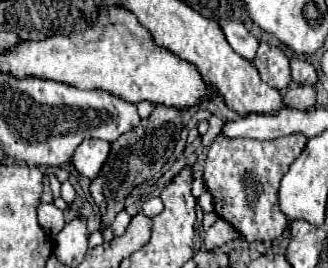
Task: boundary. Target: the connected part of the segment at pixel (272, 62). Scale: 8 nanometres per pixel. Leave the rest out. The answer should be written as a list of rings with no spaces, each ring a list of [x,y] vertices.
[[[260,42],[260,48],[256,52],[256,58],[252,60],[252,64],[256,66],[256,70],[260,72],[260,78],[276,88],[276,90],[284,90],[292,78],[290,78],[290,66],[288,66],[288,58],[286,54],[276,48],[270,46],[266,42]]]

